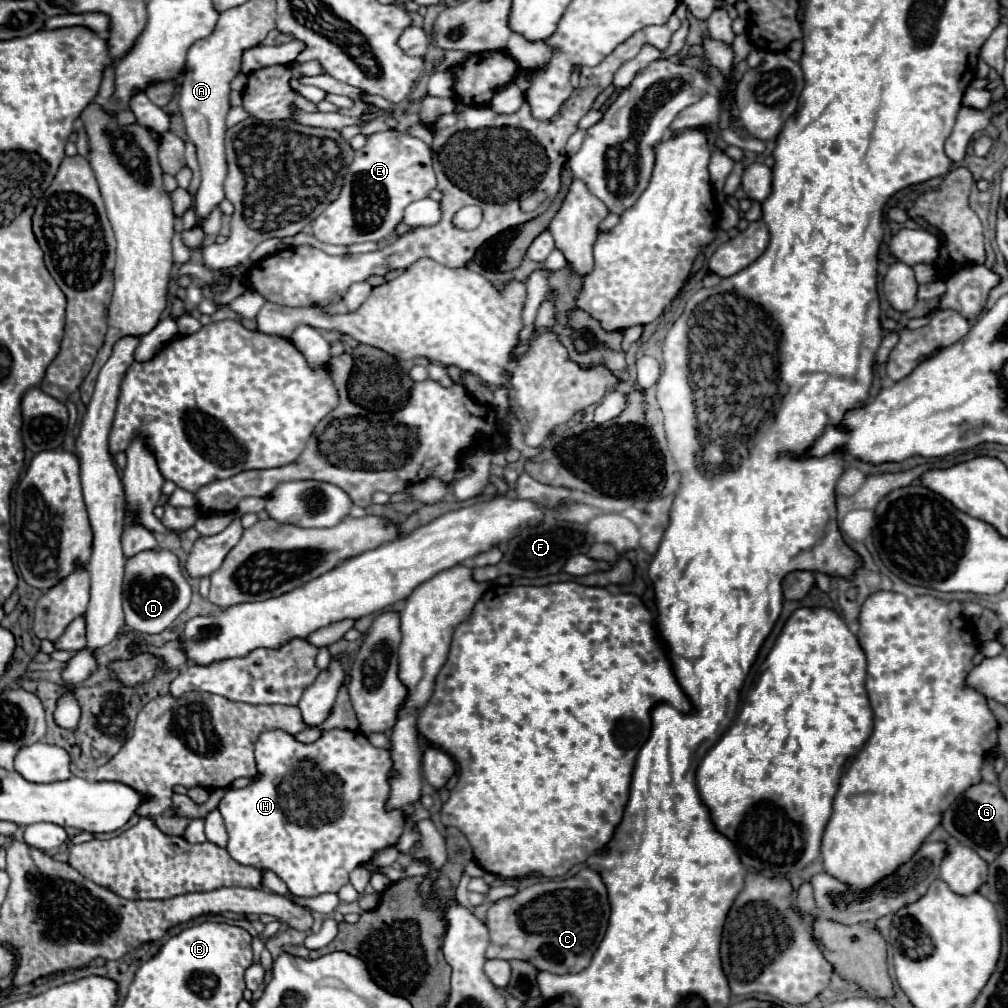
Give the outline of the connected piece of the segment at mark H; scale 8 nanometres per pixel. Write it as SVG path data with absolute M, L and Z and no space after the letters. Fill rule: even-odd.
M267 730L259 736L257 744L255 744L255 760L257 760L257 770L263 774L261 780L257 780L255 784L247 786L247 788L229 788L227 794L223 796L223 800L219 802L219 812L225 820L225 828L227 828L227 852L233 860L237 860L243 866L257 866L257 868L267 868L273 870L291 890L291 894L295 896L319 896L319 894L327 894L327 892L339 892L345 884L349 884L349 874L357 868L367 864L377 852L381 852L383 848L395 846L397 840L403 834L405 828L405 812L399 808L387 810L387 800L391 794L391 778L397 774L393 768L393 760L391 754L383 748L375 748L373 744L369 744L367 736L359 730L351 732L351 730L329 730L325 732L317 742L313 744L301 744L297 742L293 736L285 734L283 730Z

